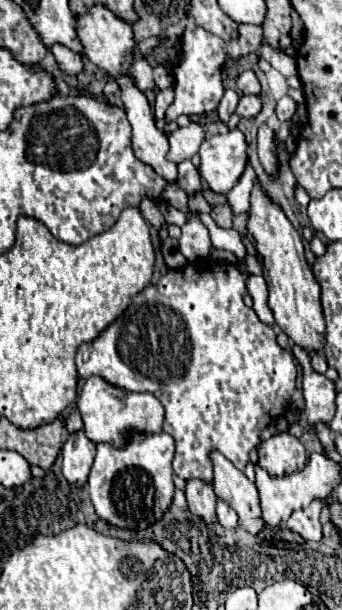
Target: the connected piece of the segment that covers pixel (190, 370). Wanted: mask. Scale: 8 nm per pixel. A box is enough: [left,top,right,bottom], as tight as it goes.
[76,261,296,485]

